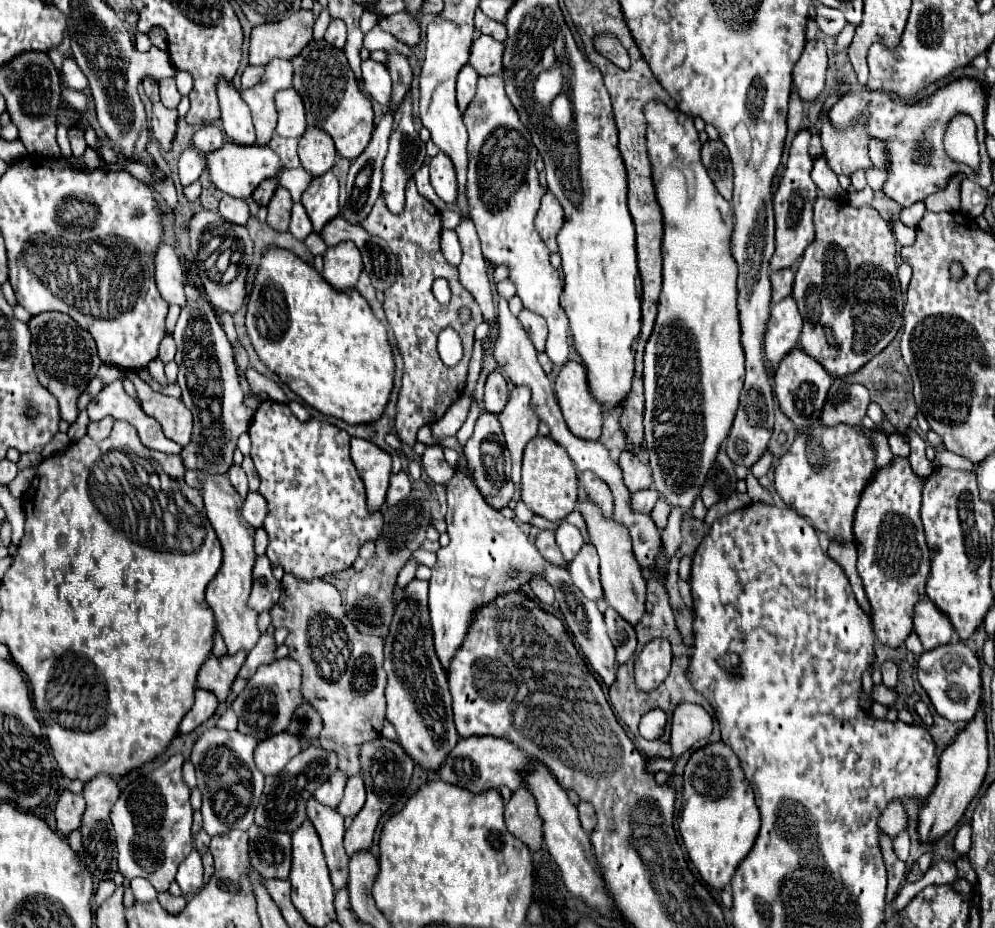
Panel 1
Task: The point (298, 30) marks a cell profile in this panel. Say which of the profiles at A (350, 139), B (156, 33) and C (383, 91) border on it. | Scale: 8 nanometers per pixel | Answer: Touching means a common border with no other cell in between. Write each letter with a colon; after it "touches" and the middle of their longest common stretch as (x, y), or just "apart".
A: touches (301, 50)
B: apart
C: apart

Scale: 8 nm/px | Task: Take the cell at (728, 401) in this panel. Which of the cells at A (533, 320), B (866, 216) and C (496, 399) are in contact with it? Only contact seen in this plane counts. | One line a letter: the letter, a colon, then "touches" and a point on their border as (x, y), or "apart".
A: apart
B: apart
C: apart

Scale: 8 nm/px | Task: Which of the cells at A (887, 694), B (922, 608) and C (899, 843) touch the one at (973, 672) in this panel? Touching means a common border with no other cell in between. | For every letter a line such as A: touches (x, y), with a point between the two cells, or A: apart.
A: apart
B: touches (938, 645)
C: apart

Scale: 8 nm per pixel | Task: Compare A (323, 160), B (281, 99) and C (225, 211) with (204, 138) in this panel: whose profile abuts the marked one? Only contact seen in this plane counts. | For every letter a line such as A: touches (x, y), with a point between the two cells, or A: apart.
A: apart
B: apart
C: apart

